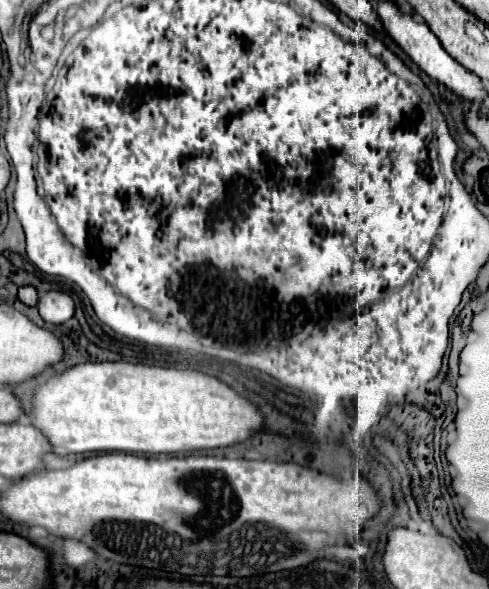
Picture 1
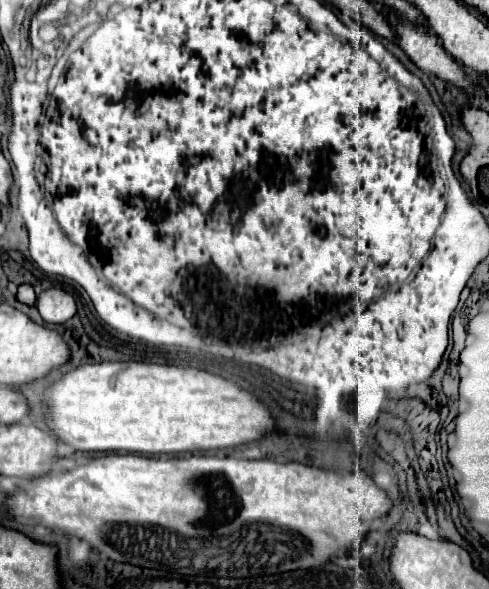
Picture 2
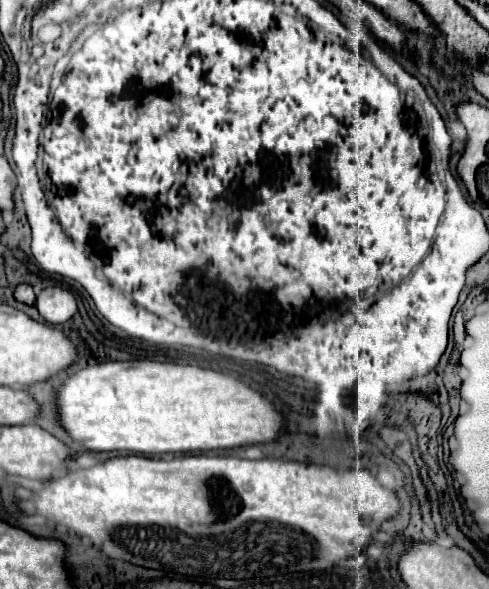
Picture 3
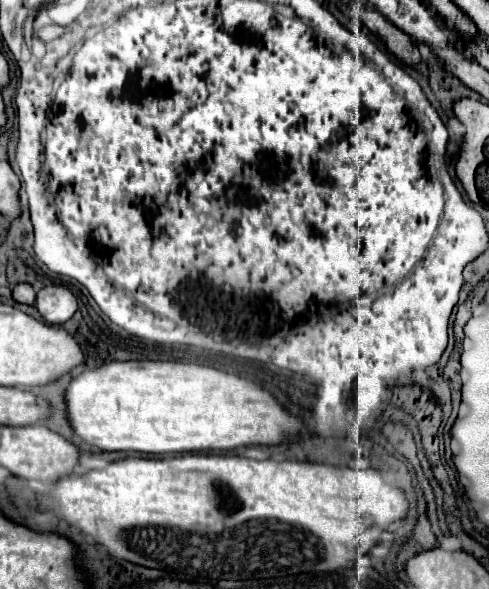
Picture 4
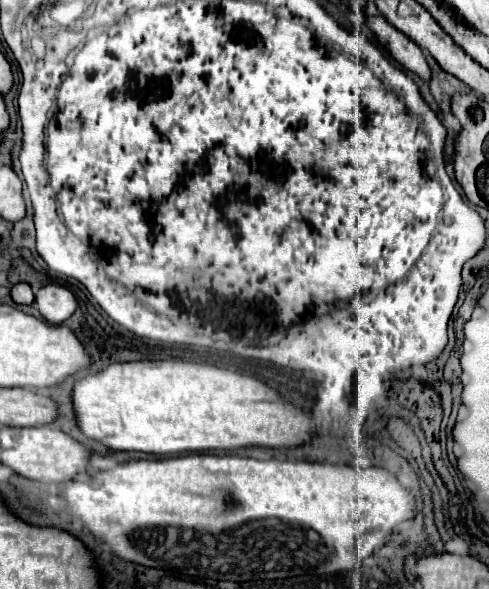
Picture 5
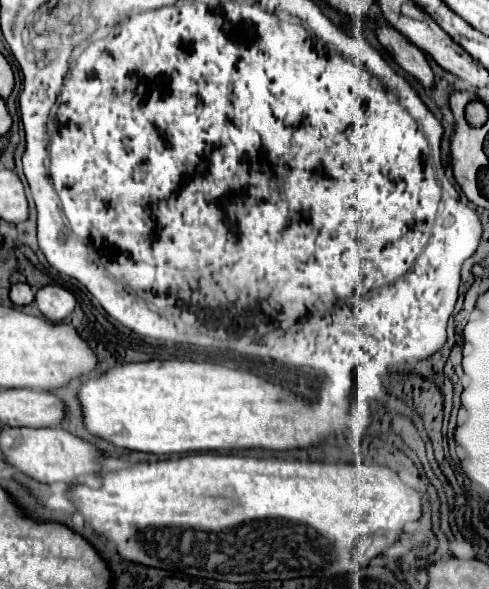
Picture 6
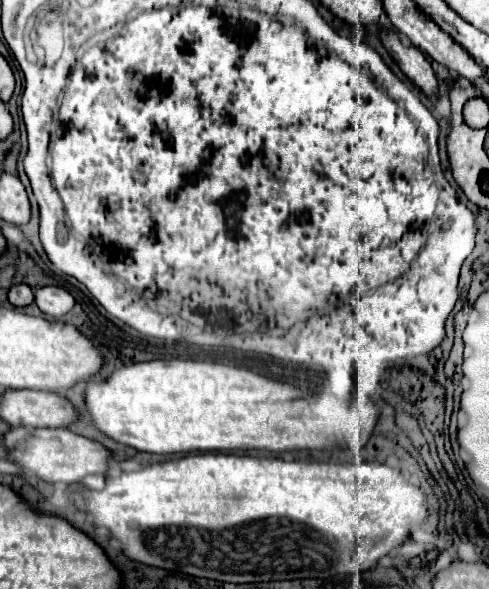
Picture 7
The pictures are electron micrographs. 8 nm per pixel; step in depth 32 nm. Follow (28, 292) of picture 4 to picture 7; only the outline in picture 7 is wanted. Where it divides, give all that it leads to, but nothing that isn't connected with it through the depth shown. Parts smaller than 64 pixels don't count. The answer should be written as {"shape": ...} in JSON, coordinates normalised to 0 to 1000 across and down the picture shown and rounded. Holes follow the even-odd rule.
{"shape":[[[33,482],[16,492],[16,509],[25,520],[57,520],[70,513],[65,489],[57,482]]]}

